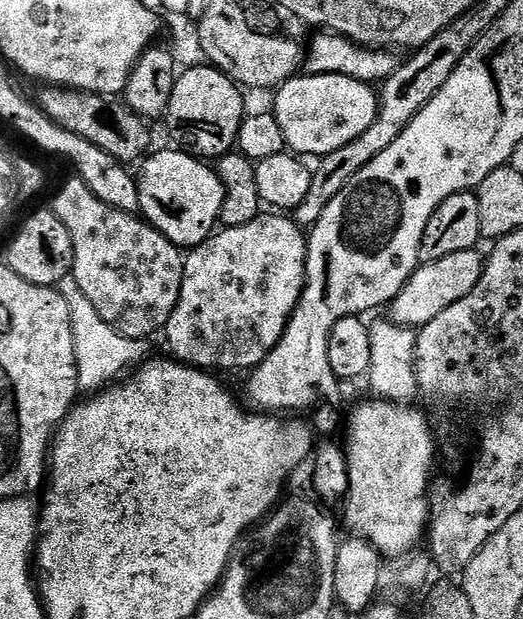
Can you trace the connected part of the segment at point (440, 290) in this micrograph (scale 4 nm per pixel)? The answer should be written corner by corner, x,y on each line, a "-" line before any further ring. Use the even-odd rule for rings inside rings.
477,248
468,251
456,251
456,255
444,255
439,261
428,261
419,264
408,279
408,283
394,296
388,306
389,320
396,325
421,327
427,325
440,311
452,307
452,303
460,303
464,295
480,283
480,275
484,264
483,254
478,254

